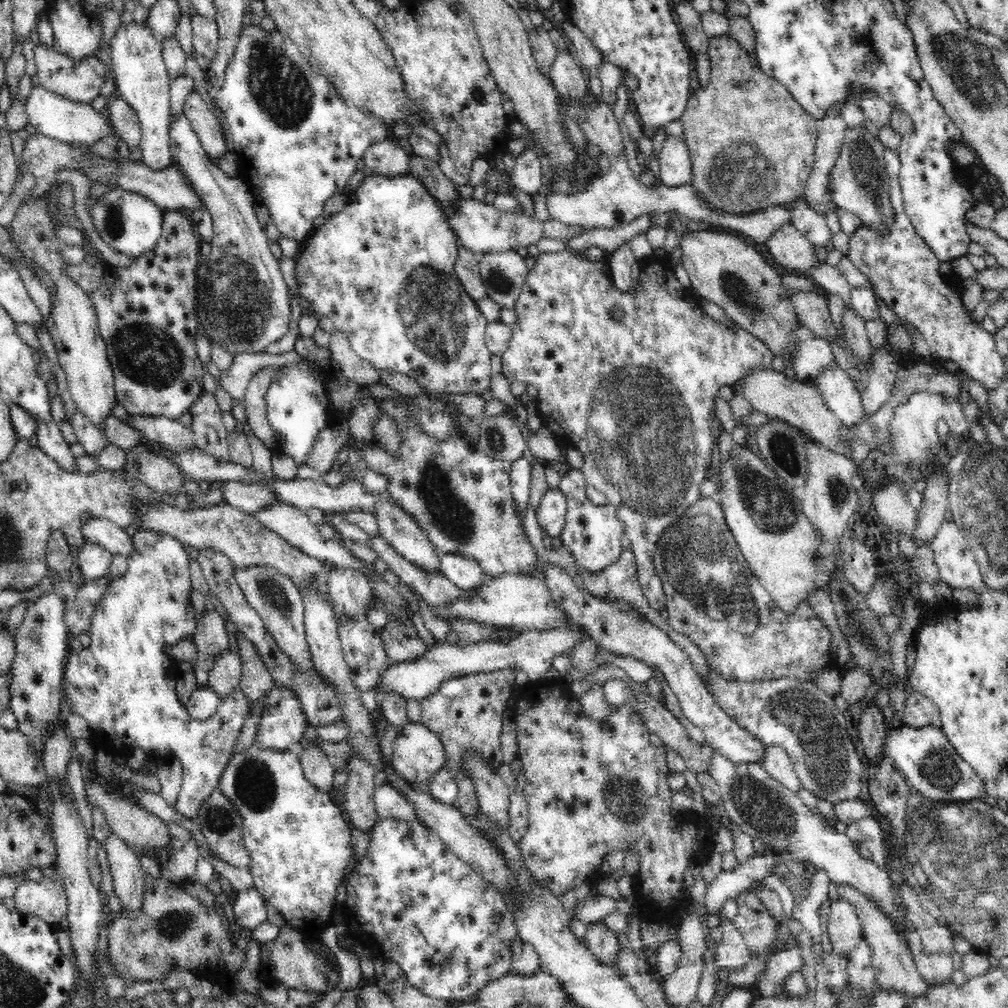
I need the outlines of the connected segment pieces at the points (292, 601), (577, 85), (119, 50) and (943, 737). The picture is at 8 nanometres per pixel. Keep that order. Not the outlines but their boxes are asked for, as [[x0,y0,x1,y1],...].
[[235,566,314,672],[548,49,589,101],[108,21,173,173],[884,727,984,801]]

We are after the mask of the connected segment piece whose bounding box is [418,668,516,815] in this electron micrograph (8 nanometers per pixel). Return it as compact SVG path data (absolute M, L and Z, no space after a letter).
M496 670L495 672L482 672L452 678L444 682L434 694L425 698L422 703L421 717L418 722L424 723L440 740L443 740L449 761L448 770L453 770L454 780L457 784L457 795L453 805L463 814L480 811L476 785L472 777L462 767L463 759L467 753L476 753L484 764L498 768L503 764L501 748L502 714L512 696L512 687L516 684L516 675L512 670Z

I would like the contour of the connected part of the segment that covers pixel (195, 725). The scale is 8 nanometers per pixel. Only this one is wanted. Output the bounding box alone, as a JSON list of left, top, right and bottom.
[62,530,250,819]

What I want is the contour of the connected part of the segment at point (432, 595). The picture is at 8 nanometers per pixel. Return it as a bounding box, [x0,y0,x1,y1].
[369,535,489,607]

